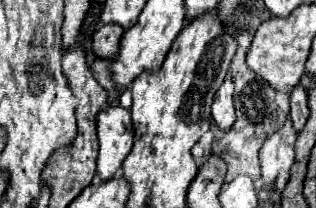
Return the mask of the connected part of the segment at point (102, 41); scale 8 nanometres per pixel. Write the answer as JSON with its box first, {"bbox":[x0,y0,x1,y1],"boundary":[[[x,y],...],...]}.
{"bbox":[92,24,124,60],"boundary":[[[118,24],[98,26],[92,34],[92,52],[104,60],[114,58],[114,52],[118,52],[122,34],[124,34],[124,30]]]}

